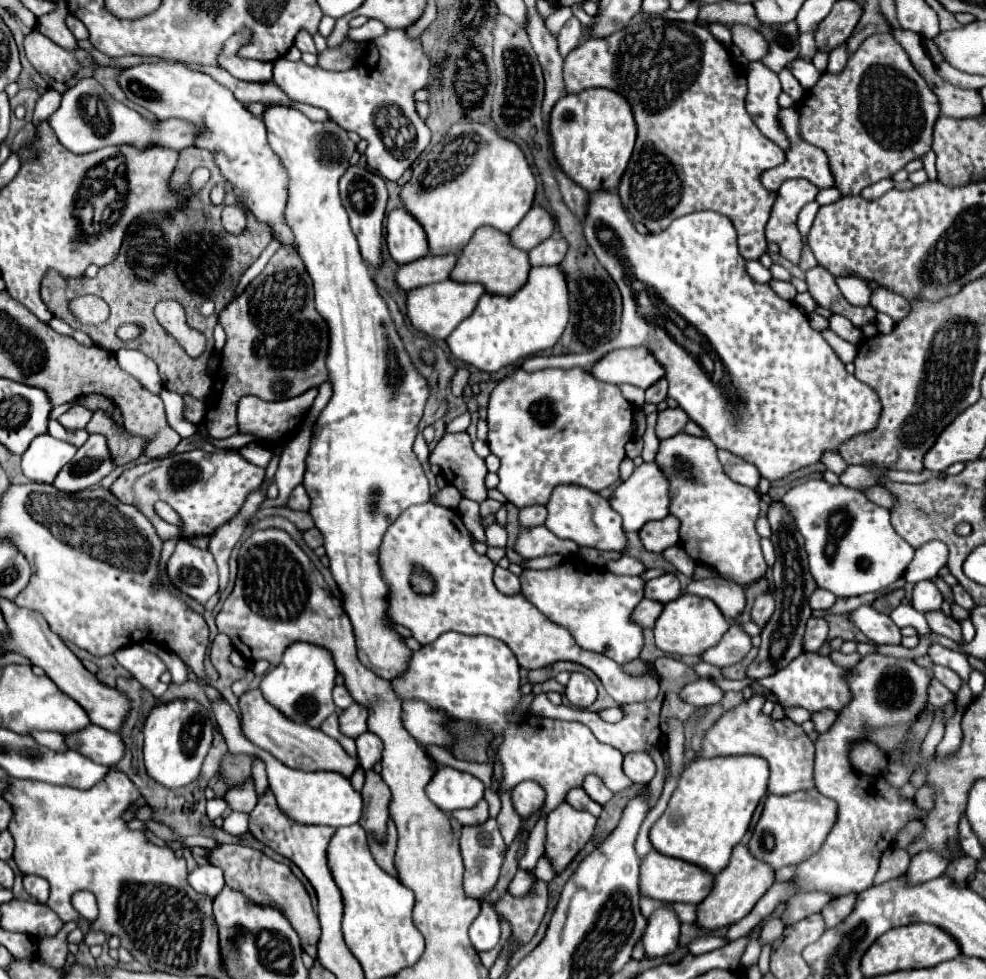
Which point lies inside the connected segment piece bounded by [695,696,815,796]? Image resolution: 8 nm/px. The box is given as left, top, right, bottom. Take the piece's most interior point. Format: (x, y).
(744, 729)

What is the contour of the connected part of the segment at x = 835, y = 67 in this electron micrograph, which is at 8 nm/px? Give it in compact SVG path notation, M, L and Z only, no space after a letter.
M841 44L837 48L833 48L831 56L829 56L829 66L827 70L829 72L841 72L845 68L845 62L849 58L849 52L847 52L847 44Z

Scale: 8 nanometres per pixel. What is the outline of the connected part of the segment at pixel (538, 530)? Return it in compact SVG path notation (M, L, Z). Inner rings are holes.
M535 526L535 528L521 528L515 540L515 552L527 560L547 554L569 556L577 552L577 544L571 540L559 540L545 526Z

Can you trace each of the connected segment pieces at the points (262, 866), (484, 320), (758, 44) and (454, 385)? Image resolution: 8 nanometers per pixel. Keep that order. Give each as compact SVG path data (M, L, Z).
M219 844L215 848L209 848L207 852L207 860L213 866L219 866L225 872L225 884L241 890L249 900L257 902L257 904L267 904L273 908L279 908L285 918L291 922L291 926L295 928L295 932L301 938L301 946L303 950L317 960L317 940L319 940L319 922L317 916L313 912L311 906L311 898L305 890L305 886L299 882L299 878L295 878L295 874L291 872L289 866L279 864L271 858L267 858L263 852L241 846L241 844Z
M559 266L531 268L529 282L511 296L483 294L477 308L447 338L451 354L479 370L497 372L521 358L553 348L569 320L567 278Z
M735 24L735 26L727 26L733 34L735 46L739 46L741 54L747 60L761 60L767 54L767 42L765 38L755 32L753 28L743 28L743 24Z
M459 368L451 381L451 390L453 395L460 397L463 395L463 389L468 383L469 371L466 368Z

